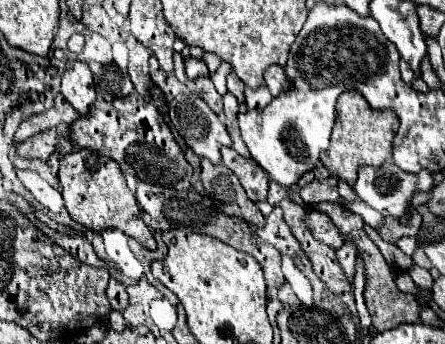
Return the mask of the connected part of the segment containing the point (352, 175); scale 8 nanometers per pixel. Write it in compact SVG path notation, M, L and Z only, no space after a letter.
M345 92L337 100L337 118L331 134L331 144L325 152L321 152L319 160L329 170L329 174L353 186L361 166L381 166L387 158L391 158L391 142L397 134L397 128L399 120L395 112L373 110L359 92Z

